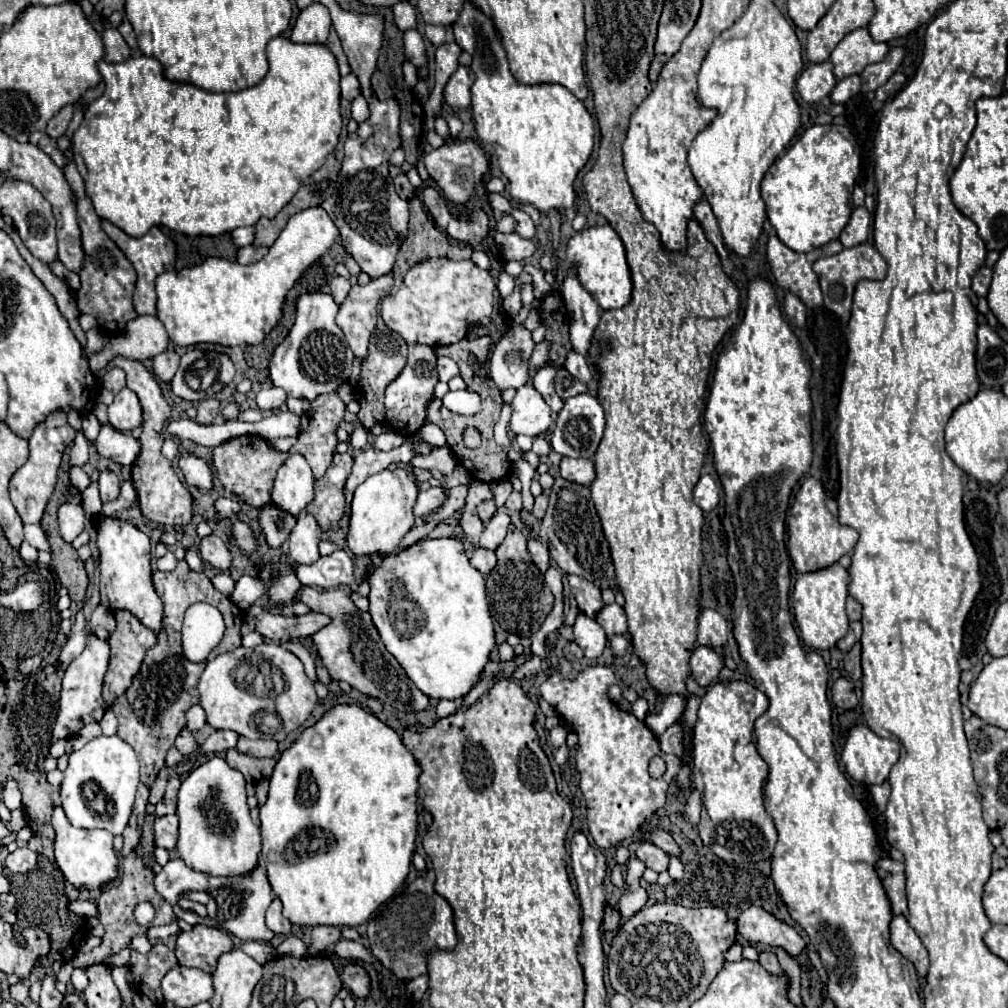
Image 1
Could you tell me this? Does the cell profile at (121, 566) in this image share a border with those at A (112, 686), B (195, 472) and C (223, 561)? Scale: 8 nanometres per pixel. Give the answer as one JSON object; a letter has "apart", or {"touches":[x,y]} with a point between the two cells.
{"A":{"touches":[138,620]},"B":"apart","C":"apart"}

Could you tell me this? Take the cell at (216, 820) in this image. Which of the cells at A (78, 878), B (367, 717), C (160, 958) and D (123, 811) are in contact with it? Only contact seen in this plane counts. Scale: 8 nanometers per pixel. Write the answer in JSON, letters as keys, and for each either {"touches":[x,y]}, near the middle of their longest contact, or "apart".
{"A":"apart","B":{"touches":[261,844]},"C":"apart","D":"apart"}

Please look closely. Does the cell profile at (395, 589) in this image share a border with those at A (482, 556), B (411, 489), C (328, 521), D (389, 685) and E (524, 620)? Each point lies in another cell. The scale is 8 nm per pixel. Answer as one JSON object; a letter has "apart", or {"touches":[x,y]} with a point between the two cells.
{"A":{"touches":[476,568]},"B":{"touches":[386,553]},"C":"apart","D":{"touches":[394,657]},"E":{"touches":[487,599]}}

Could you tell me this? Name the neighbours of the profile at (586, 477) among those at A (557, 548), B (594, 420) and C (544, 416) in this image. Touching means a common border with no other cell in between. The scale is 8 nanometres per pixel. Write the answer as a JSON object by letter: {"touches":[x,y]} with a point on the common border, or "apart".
{"A":{"touches":[572,481]},"B":{"touches":[576,457]},"C":"apart"}

